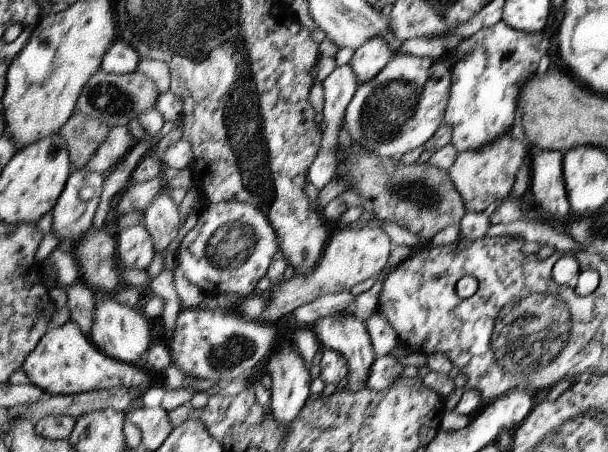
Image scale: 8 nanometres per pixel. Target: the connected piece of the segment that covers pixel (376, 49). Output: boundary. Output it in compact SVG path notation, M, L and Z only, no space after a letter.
M378 36L356 49L349 65L356 73L358 83L364 84L371 81L388 64L392 56L391 46Z

